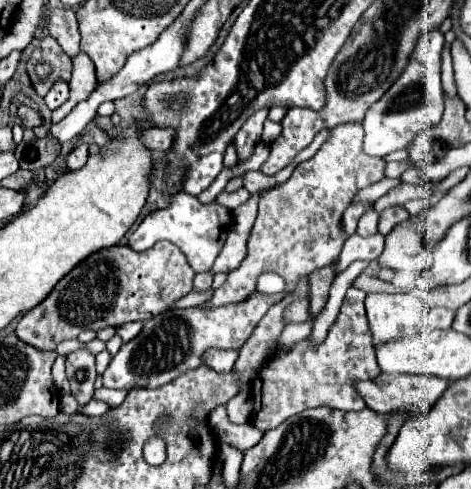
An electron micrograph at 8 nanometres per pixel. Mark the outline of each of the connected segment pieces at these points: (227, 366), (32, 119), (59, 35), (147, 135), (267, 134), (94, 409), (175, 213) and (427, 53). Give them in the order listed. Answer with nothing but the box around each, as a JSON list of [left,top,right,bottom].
[[203,349,239,373],[17,107,43,129],[48,7,81,57],[143,129,175,151],[261,119,281,141],[81,399,109,415],[129,191,233,273],[363,27,443,157]]

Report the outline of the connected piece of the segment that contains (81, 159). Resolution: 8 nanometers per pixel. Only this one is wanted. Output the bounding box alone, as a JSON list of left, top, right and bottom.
[67,143,89,171]

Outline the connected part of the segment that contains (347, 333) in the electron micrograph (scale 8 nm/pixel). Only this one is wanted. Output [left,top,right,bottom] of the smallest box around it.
[251,286,381,431]

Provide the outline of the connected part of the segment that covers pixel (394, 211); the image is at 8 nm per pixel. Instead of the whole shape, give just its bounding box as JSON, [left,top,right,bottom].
[379,207,409,235]

